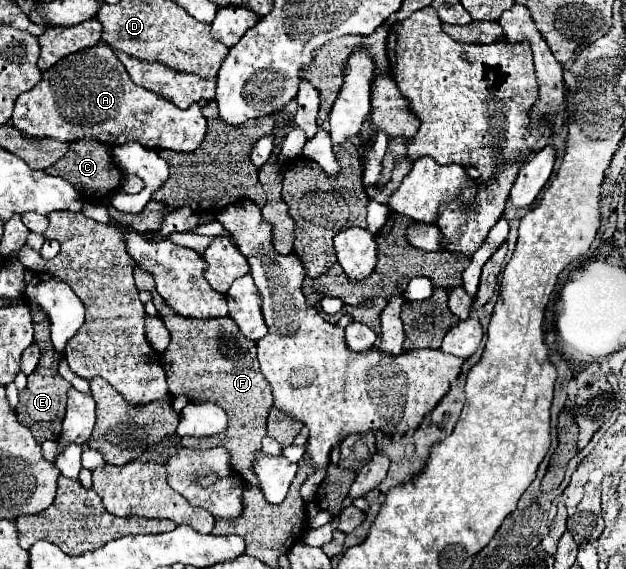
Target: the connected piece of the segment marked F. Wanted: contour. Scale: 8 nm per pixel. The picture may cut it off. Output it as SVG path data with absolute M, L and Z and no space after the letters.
M135 266L133 276L139 291L151 293L155 308L159 310L165 326L171 332L171 344L163 352L163 360L169 366L167 370L169 392L173 396L187 396L189 402L195 402L195 404L213 402L221 406L229 416L229 428L223 434L205 436L205 438L187 436L187 438L181 438L181 446L187 446L193 450L209 450L215 446L223 446L231 454L229 458L231 468L237 470L245 482L253 482L257 486L259 480L253 474L251 466L253 466L255 452L261 450L261 440L267 436L267 416L273 406L273 394L271 394L269 382L265 380L259 368L255 342L245 338L229 316L197 320L197 318L181 318L173 314L165 306L165 300L159 298L150 273Z

